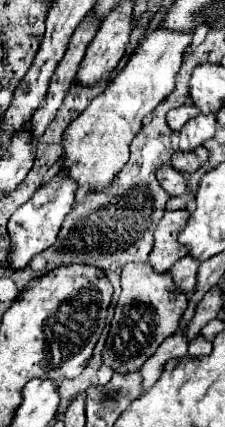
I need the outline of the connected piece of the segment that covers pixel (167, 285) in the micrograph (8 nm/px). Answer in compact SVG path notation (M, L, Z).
M128 262L120 274L122 294L118 298L114 318L110 324L110 334L102 352L104 364L120 374L130 374L140 370L140 366L154 356L158 346L178 330L180 318L188 306L188 298L176 292L172 276L158 274L152 264Z

